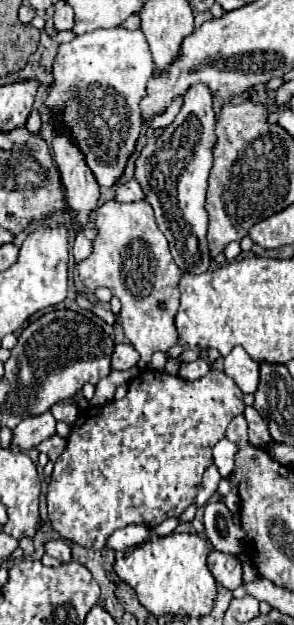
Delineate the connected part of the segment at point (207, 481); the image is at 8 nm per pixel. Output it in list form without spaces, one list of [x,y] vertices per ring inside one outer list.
[[[210,465],[210,467],[204,471],[204,479],[202,479],[202,485],[198,487],[198,497],[196,497],[196,505],[198,505],[198,507],[206,505],[208,499],[216,493],[220,479],[222,479],[222,477],[220,477],[216,465]]]

